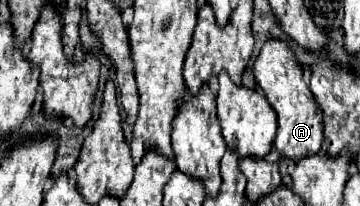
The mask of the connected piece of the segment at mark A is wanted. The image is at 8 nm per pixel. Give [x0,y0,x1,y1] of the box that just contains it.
[253,38,323,160]

